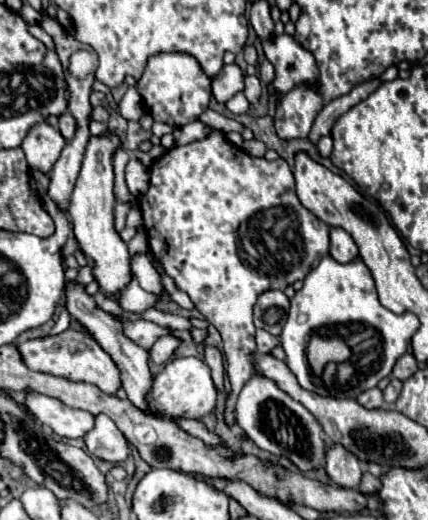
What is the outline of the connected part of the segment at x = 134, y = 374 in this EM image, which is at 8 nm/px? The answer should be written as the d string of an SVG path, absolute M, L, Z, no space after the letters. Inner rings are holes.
M69 282L65 286L65 304L67 304L67 310L71 314L73 320L77 320L89 334L91 338L113 358L113 362L119 366L119 372L121 372L121 386L125 388L127 392L127 398L139 408L139 410L145 410L147 408L147 402L145 402L145 394L151 390L151 372L149 372L149 366L147 366L147 360L149 360L149 352L141 346L135 346L135 342L131 342L125 334L123 334L123 324L111 316L109 312L101 310L97 304L95 304L95 298L89 296L85 292L85 286L83 284L77 284L77 282Z

